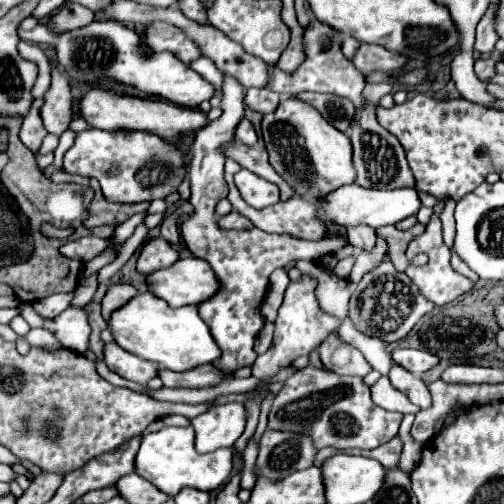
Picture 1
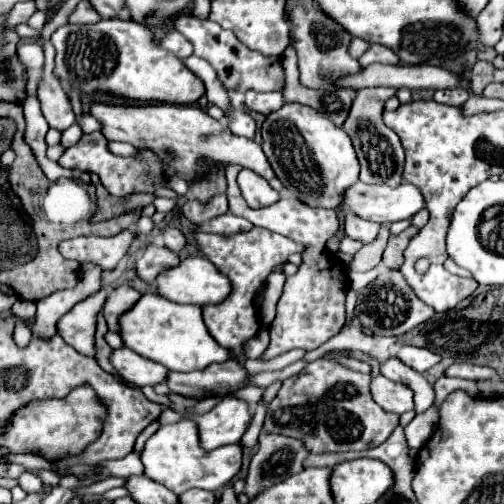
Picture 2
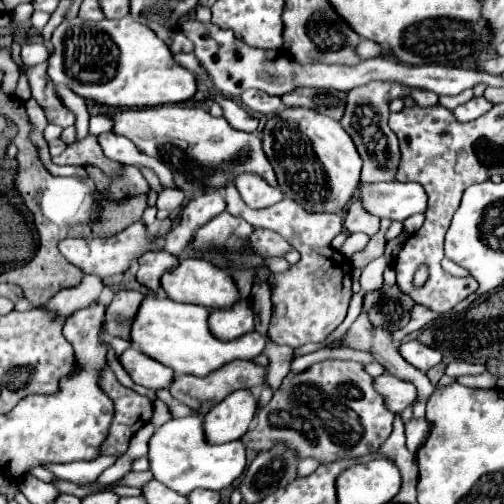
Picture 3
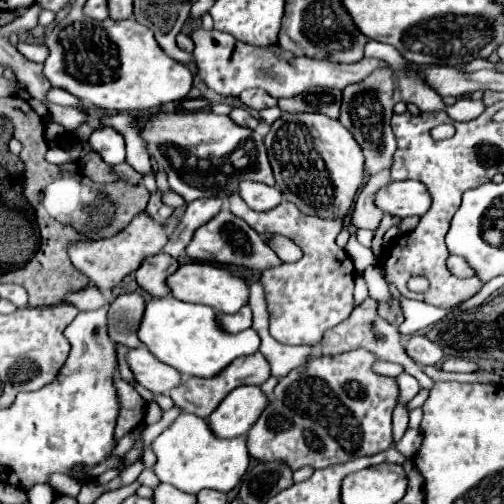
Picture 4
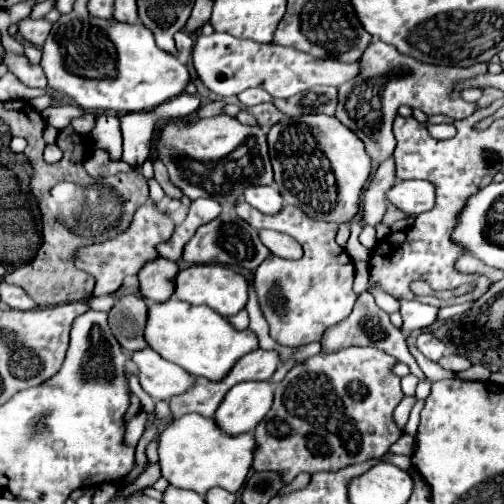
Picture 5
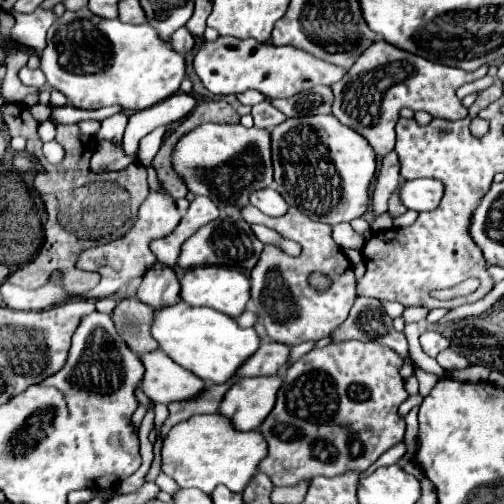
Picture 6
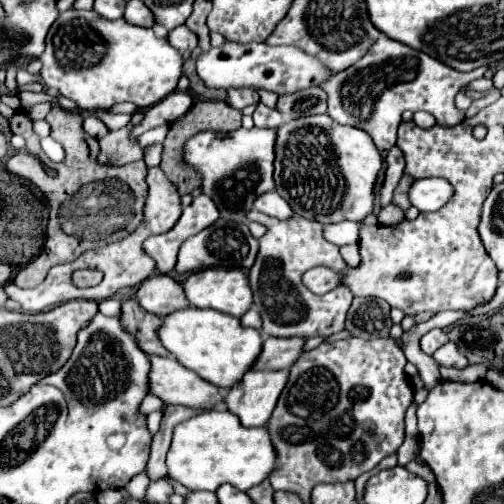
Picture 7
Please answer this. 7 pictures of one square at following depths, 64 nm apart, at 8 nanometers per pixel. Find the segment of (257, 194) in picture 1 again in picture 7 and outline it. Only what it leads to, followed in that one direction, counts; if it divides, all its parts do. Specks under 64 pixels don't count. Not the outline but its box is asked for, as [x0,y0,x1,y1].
[254,190,292,220]

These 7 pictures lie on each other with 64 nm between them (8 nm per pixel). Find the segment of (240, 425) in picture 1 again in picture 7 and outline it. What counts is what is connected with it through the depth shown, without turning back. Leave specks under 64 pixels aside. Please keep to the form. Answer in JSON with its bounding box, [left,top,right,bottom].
[224,370,288,428]

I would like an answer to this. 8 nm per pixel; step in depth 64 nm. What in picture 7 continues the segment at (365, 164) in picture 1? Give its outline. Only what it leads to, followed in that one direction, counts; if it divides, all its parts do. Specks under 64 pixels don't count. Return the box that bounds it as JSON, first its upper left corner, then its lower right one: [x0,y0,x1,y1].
[320,34,486,152]

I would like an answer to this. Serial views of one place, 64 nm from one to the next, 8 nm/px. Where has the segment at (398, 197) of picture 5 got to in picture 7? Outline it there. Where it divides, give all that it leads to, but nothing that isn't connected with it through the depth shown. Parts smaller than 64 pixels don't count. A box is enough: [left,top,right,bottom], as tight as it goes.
[408,178,452,212]

